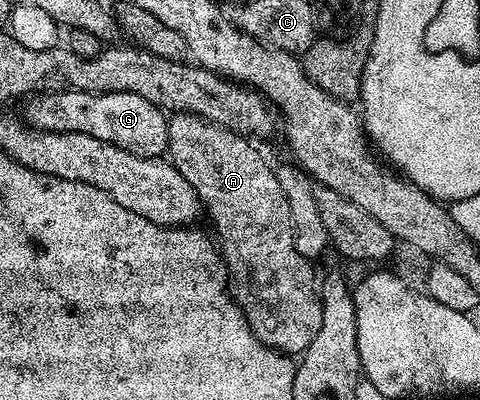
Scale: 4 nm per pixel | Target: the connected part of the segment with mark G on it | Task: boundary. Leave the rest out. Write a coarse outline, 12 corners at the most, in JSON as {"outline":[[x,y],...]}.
{"outline":[[41,93],[23,120],[163,158],[168,117],[133,93]]}

